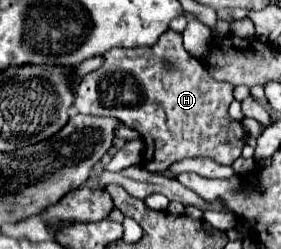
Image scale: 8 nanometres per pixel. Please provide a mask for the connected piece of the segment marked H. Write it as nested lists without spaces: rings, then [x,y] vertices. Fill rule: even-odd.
[[[166,30],[154,46],[112,48],[102,58],[104,64],[80,82],[74,106],[82,114],[112,116],[142,136],[150,134],[150,140],[144,140],[146,150],[160,152],[146,152],[146,170],[166,172],[170,164],[194,156],[206,156],[218,164],[232,164],[240,156],[246,128],[228,116],[234,86],[210,78],[200,60],[184,50],[182,34]],[[164,62],[172,62],[174,70],[166,70]]]

